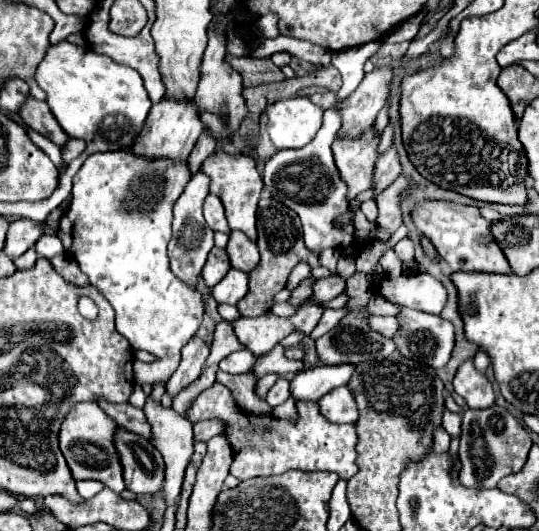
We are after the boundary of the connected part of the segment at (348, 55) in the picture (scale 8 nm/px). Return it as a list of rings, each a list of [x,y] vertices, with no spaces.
[[[375,41],[375,43],[365,43],[365,45],[351,47],[351,49],[345,49],[345,51],[331,55],[331,65],[335,65],[343,77],[343,87],[337,93],[339,99],[347,97],[349,93],[353,93],[357,89],[357,85],[365,77],[365,73],[363,73],[365,61],[371,55],[375,55],[381,45],[383,45],[381,41]]]

